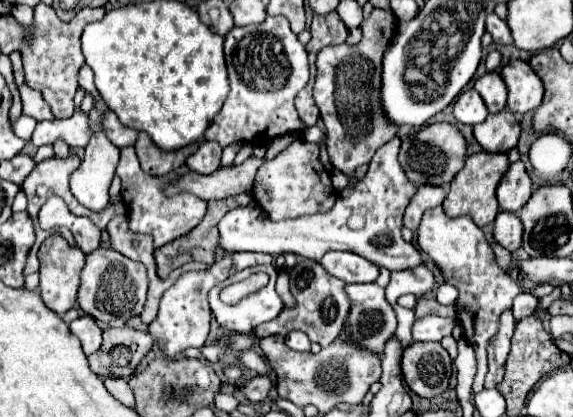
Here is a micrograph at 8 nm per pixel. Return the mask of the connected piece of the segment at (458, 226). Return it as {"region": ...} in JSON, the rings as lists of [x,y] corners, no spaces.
{"region":[[[436,206],[428,212],[424,212],[420,228],[416,232],[416,240],[418,240],[420,250],[442,268],[446,282],[456,286],[460,292],[458,304],[462,304],[462,308],[458,310],[458,320],[462,324],[464,336],[472,344],[472,348],[476,352],[476,360],[478,360],[478,372],[474,376],[474,384],[472,384],[472,392],[476,394],[484,388],[484,376],[488,370],[486,346],[498,330],[498,318],[504,310],[512,308],[512,300],[520,292],[524,292],[524,288],[518,282],[514,282],[494,262],[494,252],[492,252],[490,244],[486,242],[482,228],[476,226],[470,216],[450,218],[450,216],[446,216],[442,206]]]}

